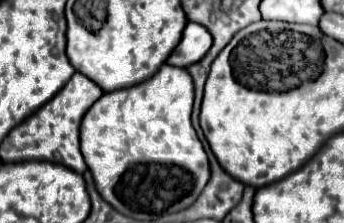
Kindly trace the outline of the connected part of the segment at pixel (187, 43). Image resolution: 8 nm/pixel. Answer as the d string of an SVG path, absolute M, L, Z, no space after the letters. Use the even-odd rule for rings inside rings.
M188 23L182 35L182 41L168 57L168 63L174 67L188 67L198 63L212 45L212 35L204 25Z

